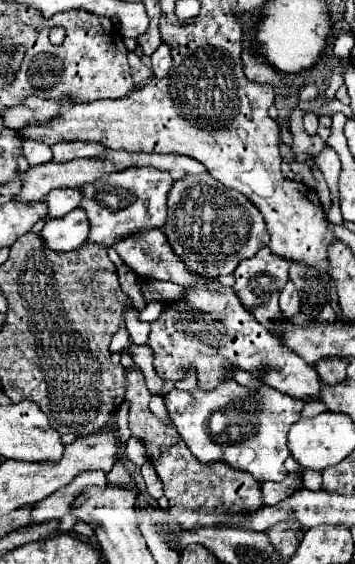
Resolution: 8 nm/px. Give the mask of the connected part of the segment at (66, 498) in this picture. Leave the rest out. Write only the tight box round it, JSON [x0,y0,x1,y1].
[30,471,106,525]

